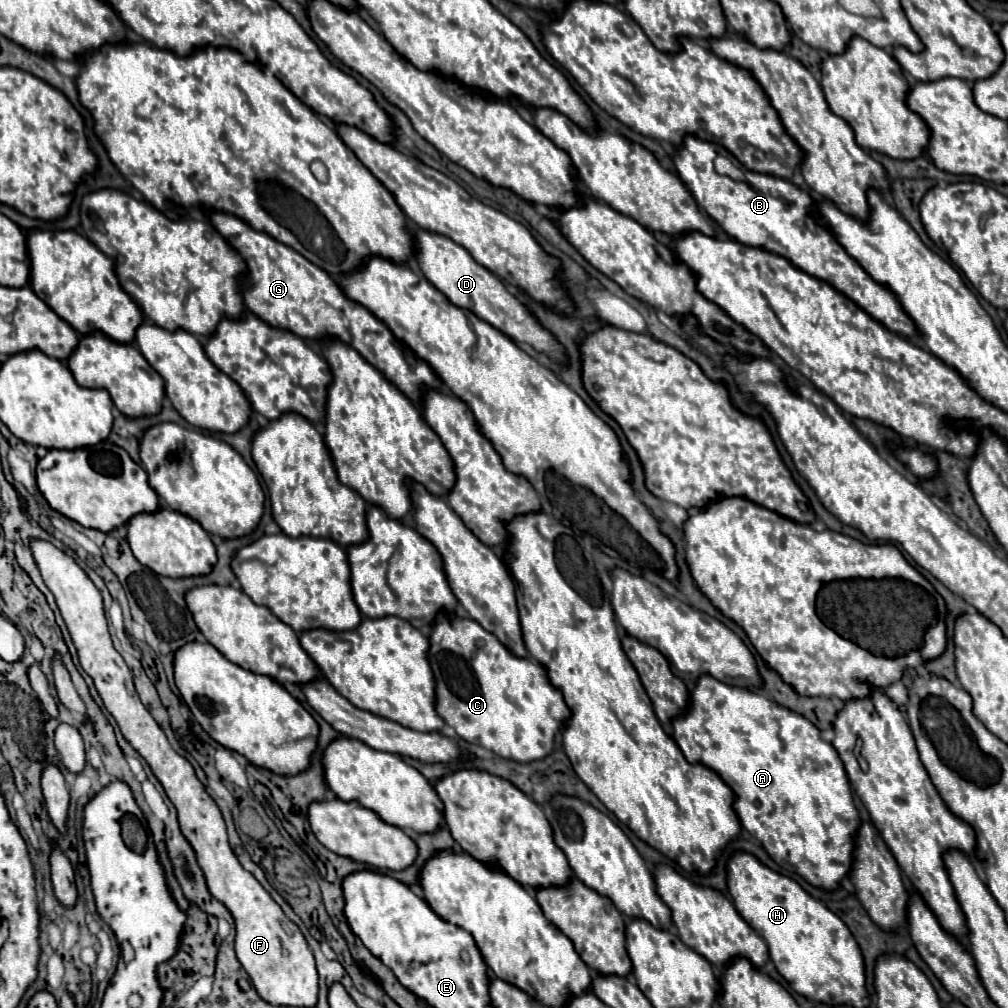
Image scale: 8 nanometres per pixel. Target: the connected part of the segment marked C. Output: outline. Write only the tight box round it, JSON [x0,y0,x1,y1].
[429,614,569,762]

